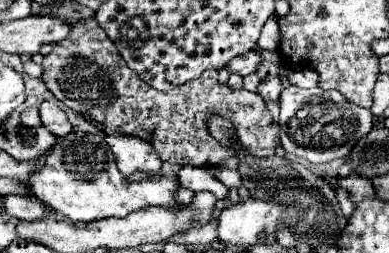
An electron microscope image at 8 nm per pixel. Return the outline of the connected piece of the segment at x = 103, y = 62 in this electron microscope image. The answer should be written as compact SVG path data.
M96 19L76 21L68 39L54 45L52 53L44 57L42 69L46 87L74 113L80 113L106 135L136 135L150 141L160 159L168 163L212 167L234 155L230 147L222 147L206 131L206 115L210 113L232 119L238 141L256 157L274 155L280 143L280 127L260 95L246 89L232 91L228 85L220 85L216 71L206 71L198 79L178 85L172 91L156 91L126 67Z

